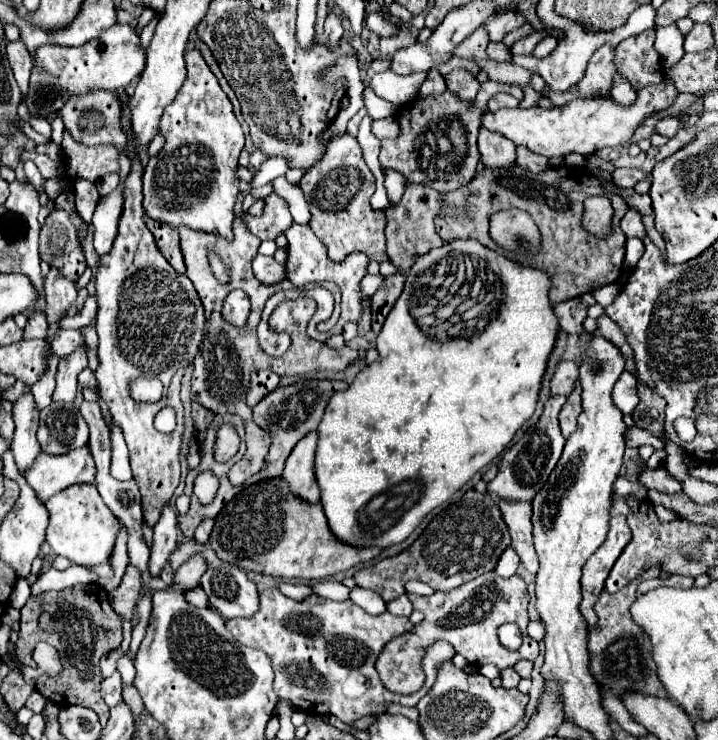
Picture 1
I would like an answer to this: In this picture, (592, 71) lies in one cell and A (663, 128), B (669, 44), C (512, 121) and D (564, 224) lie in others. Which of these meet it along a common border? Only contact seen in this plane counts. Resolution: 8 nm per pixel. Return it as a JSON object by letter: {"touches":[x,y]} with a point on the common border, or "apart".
{"A":"apart","B":"apart","C":{"touches":[583,97]},"D":"apart"}

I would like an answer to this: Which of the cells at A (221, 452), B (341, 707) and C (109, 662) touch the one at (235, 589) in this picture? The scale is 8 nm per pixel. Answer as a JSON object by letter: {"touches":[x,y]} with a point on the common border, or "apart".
{"A":"apart","B":{"touches":[249,616]},"C":"apart"}

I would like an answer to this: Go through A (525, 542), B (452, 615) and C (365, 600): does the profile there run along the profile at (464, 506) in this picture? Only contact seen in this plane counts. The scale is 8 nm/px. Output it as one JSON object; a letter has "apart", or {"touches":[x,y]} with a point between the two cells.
{"A":{"touches":[504,521]},"B":{"touches":[464,583]},"C":{"touches":[374,592]}}

